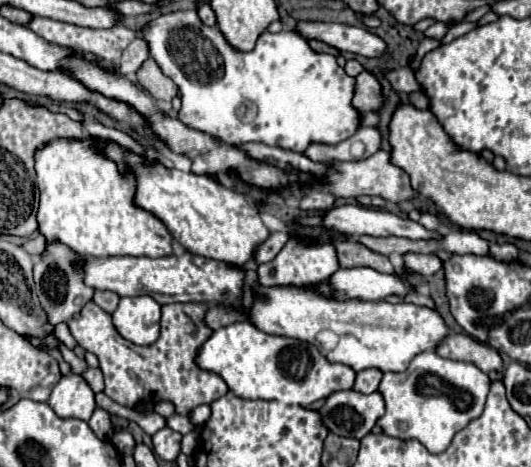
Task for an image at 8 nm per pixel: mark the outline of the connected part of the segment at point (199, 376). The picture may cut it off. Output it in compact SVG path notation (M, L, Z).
M94 301L86 303L82 307L80 315L68 321L68 327L70 327L70 333L74 335L76 343L98 357L98 363L100 363L100 369L102 369L104 381L106 381L104 393L112 401L116 401L118 405L124 405L124 407L136 407L138 403L172 401L176 405L176 413L188 415L194 407L208 405L208 403L216 401L218 397L226 395L226 391L228 391L228 387L220 375L214 375L210 371L202 371L196 363L196 357L198 357L198 351L202 349L202 343L206 343L206 339L210 339L210 335L214 333L214 329L204 323L206 313L208 313L208 305L204 305L204 303L172 303L170 307L162 307L160 337L156 343L146 345L146 347L134 345L128 339L122 339L122 335L112 325L112 315L102 311Z

